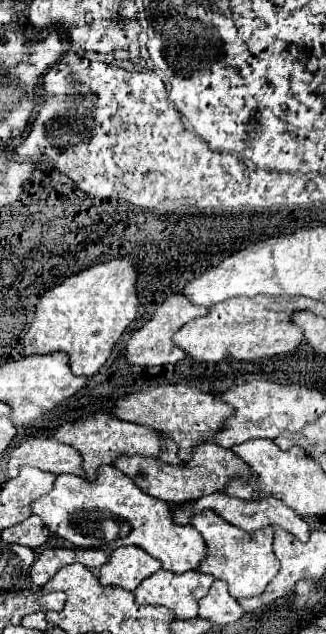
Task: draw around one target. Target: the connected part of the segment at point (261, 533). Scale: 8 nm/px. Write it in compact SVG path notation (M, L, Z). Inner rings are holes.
M202 512L192 518L192 526L202 534L206 546L208 546L208 556L200 564L200 572L212 574L214 578L220 578L228 582L230 594L234 598L252 598L260 596L270 580L278 574L280 562L272 550L274 534L270 528L262 528L256 532L244 532L238 530L238 526L230 526L226 520L218 518L214 512Z

